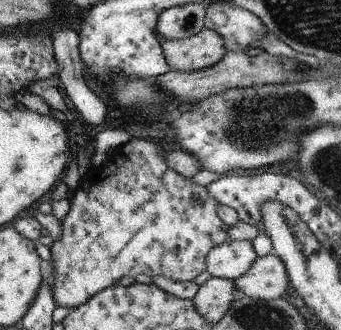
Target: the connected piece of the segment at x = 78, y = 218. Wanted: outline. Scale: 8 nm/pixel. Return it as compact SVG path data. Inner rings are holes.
M135 137L128 143L117 147L112 153L109 154L111 159L102 161L98 164L94 164L94 169L86 173L80 181L78 188L74 190L73 199L70 200L70 209L67 215L63 217L62 226L63 233L61 239L53 241L54 245L51 246L51 258L53 264L54 287L53 293L54 303L56 307L64 308L77 308L82 304L85 304L87 300L91 299L93 295L96 295L99 291L113 286L114 283L120 281L123 277L137 277L139 274L151 276L155 279L167 279L175 282L192 281L198 275L205 272L205 257L209 254L209 251L223 243L228 241L229 226L227 226L219 217L217 217L217 207L219 207L218 201L215 201L215 197L209 195L209 191L203 187L203 185L195 185L195 183L189 182L189 178L185 178L183 175L173 171L171 167L165 163L164 149L155 145L153 141L147 141L147 139Z

